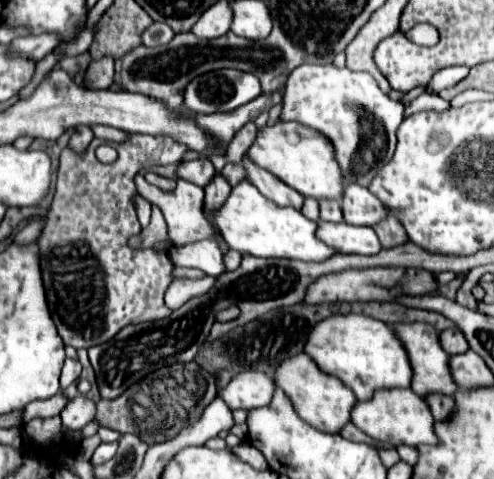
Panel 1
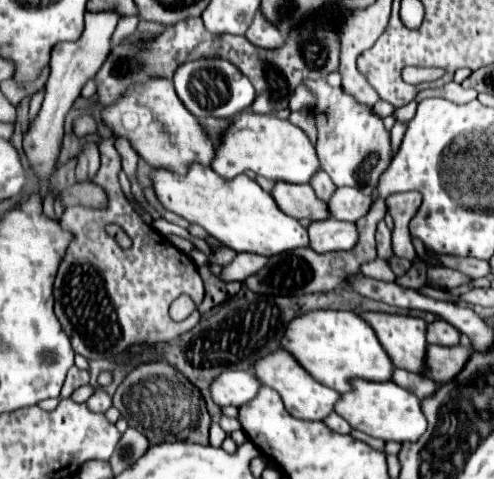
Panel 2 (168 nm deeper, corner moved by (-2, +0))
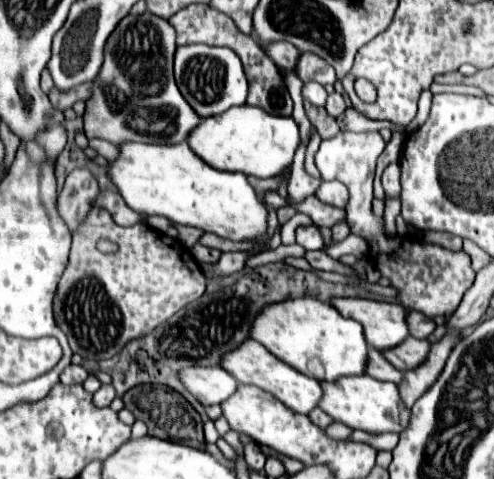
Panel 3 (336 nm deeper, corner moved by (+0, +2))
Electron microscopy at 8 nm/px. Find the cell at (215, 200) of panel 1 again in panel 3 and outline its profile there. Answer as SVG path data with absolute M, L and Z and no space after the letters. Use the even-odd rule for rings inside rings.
M234 106L220 116L206 118L188 138L188 146L210 166L226 172L242 172L256 178L274 178L292 166L298 148L298 126L290 116L272 116L258 106Z

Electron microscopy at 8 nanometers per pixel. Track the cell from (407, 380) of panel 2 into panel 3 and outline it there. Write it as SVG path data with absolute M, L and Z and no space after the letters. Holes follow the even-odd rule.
M370 350L368 354L368 376L376 378L376 380L388 380L394 384L400 384L404 380L404 372L400 372L398 368L394 368L384 354L380 354L378 350Z

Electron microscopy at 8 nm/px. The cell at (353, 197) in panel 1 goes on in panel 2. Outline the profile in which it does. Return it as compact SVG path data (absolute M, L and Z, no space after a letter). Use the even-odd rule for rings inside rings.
M336 188L334 196L330 198L330 216L338 220L356 222L370 210L370 196L364 196L358 188Z

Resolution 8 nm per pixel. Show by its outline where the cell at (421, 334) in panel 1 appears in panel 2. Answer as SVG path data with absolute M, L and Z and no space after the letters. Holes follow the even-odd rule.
M362 312L360 314L376 332L382 348L386 348L396 368L404 368L416 374L424 372L426 358L426 322L414 316Z

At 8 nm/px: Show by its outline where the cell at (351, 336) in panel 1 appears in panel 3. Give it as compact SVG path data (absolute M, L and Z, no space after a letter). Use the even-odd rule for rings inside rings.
M294 298L268 306L256 326L252 326L252 338L264 344L274 356L306 376L318 382L334 382L340 376L366 374L368 366L368 344L364 338L362 324L344 318L332 304L316 298Z

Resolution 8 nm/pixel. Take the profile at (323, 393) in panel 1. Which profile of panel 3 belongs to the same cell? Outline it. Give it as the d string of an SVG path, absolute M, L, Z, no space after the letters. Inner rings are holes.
M248 340L244 342L244 346L240 346L240 350L232 350L232 354L224 358L222 368L228 370L240 384L256 384L266 392L274 394L284 406L288 406L298 414L310 414L310 410L314 410L322 398L322 386L318 380L308 378L302 372L294 370L292 366L284 364L280 358L276 358L266 346L262 346L256 340Z

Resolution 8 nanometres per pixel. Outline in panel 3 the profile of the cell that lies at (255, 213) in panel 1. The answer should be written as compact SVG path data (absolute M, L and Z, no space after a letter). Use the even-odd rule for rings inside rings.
M186 142L180 146L120 146L120 158L110 168L110 180L136 212L158 214L176 224L194 226L234 242L266 244L268 240L268 208L246 176L242 172L214 170Z

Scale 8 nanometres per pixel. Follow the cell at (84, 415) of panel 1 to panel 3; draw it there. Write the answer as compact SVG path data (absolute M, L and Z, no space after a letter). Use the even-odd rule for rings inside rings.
M104 384L104 386L100 386L100 390L94 394L94 404L98 406L98 408L106 408L106 406L110 406L110 402L116 398L116 392L112 390L112 386L110 384Z

